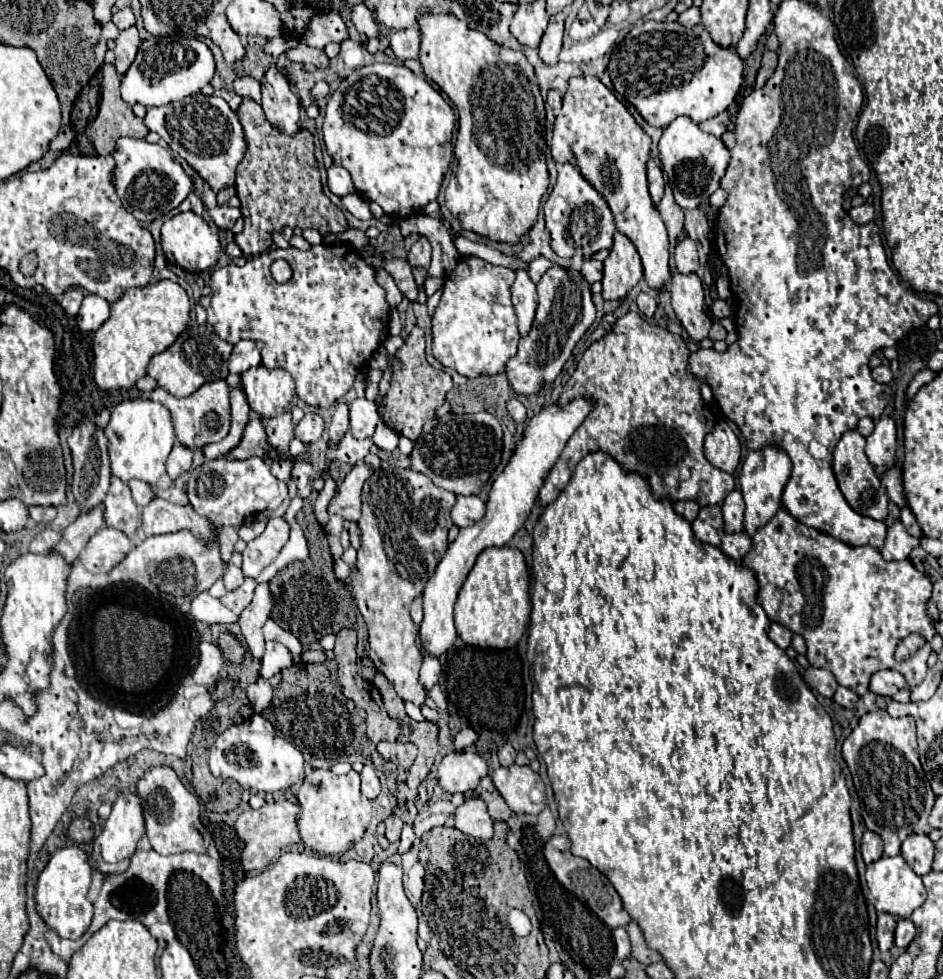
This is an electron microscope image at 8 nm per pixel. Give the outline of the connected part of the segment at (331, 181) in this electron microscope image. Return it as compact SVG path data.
M332 164L328 168L328 186L338 196L344 196L344 194L354 192L354 184L352 184L350 172L346 168L338 166L338 164Z

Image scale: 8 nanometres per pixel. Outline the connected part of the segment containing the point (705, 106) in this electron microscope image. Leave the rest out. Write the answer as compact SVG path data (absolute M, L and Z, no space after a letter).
M644 20L632 26L632 32L624 36L624 40L614 46L608 72L614 84L614 90L624 96L640 116L658 128L666 128L676 116L688 116L696 124L724 112L736 98L736 92L742 84L744 60L736 54L736 48L720 48L712 42L710 34L702 24L694 28L682 28L678 22L654 22Z

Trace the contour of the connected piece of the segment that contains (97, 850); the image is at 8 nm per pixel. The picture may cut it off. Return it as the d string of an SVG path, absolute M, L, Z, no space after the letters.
M138 794L118 796L116 804L112 806L112 814L106 820L100 836L96 836L92 842L92 860L96 864L96 870L102 876L124 872L130 866L130 856L134 854L136 844L142 836L144 836L144 816L142 816L142 806L140 806L140 796Z

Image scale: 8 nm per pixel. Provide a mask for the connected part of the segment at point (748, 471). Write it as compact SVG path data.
M766 446L766 448L750 452L746 456L738 480L740 480L740 492L746 502L744 532L748 536L752 536L758 528L762 528L762 524L768 524L770 516L774 516L774 512L778 512L780 498L782 498L784 486L790 478L790 472L792 472L792 462L778 446Z

